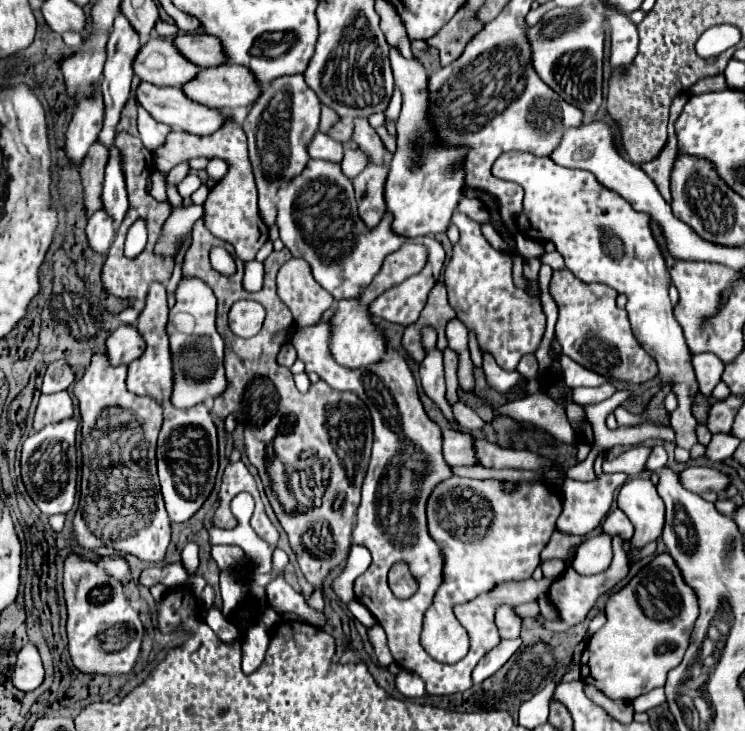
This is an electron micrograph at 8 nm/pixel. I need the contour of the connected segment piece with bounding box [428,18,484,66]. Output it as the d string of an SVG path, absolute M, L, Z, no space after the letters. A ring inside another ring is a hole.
M466 18L466 22L458 22L458 32L456 32L456 26L446 24L436 34L436 38L428 40L428 44L432 44L434 48L438 48L442 66L448 66L448 64L452 64L454 60L458 60L462 56L466 44L472 40L472 36L476 32L482 30L482 26L484 24L480 20L476 20L476 30L474 30L474 20L472 18Z

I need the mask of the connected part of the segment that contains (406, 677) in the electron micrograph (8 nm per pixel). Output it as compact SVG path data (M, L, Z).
M400 670L396 676L396 688L406 696L406 698L420 698L424 696L424 680L420 680L420 676L410 674Z

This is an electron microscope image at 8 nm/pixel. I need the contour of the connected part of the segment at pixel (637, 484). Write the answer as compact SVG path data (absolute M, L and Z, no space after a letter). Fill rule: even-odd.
M632 478L626 482L618 492L616 504L626 512L636 528L632 536L632 544L636 548L642 548L662 534L664 502L648 478Z

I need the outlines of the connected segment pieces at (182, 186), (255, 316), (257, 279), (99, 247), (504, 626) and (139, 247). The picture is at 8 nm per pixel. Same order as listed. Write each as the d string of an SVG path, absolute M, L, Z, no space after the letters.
M188 174L188 176L178 184L178 192L180 192L182 198L188 198L188 196L192 196L200 186L202 186L202 180L200 180L196 174Z
M238 300L230 312L230 330L240 338L252 338L260 332L262 326L262 306L252 300Z
M258 260L246 264L246 292L258 292L264 284L264 266Z
M102 208L96 210L90 218L88 218L88 226L86 226L86 236L88 236L88 244L96 254L106 254L112 246L112 240L116 236L116 226L114 226L114 218Z
M500 606L495 612L494 621L502 640L518 638L518 634L520 634L520 618L514 614L512 606Z
M140 220L138 224L134 224L128 232L128 238L126 238L126 248L124 248L124 254L128 258L136 258L146 246L146 230L144 230L144 222Z

